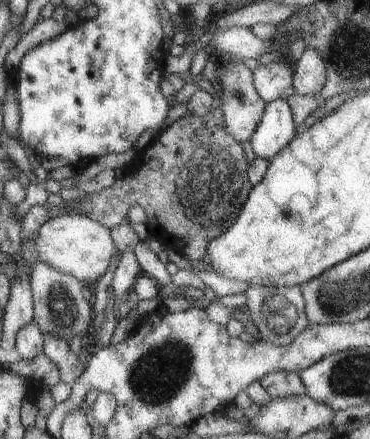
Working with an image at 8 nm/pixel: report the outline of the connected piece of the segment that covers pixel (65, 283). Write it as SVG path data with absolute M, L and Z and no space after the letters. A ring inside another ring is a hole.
M40 261L32 266L28 280L34 301L32 322L35 322L44 336L50 335L63 339L68 344L75 336L86 337L87 331L93 323L91 319L93 303L85 300L85 296L83 296L83 288L86 283L73 276L62 274Z

